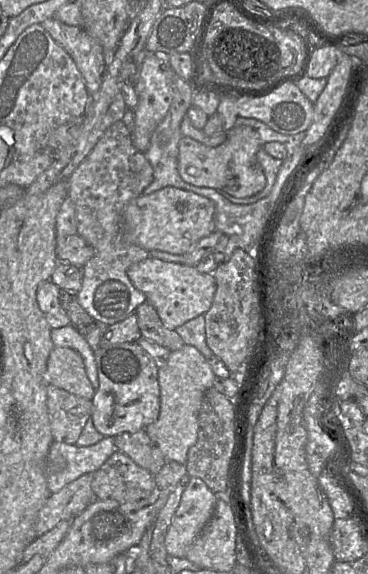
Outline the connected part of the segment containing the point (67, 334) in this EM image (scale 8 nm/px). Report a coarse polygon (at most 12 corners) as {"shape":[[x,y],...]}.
{"shape":[[69,324],[51,329],[55,347],[68,347],[83,358],[88,378],[97,390],[95,351]]}

